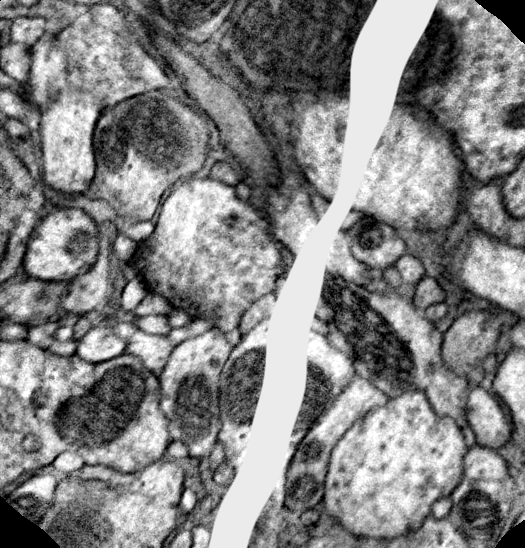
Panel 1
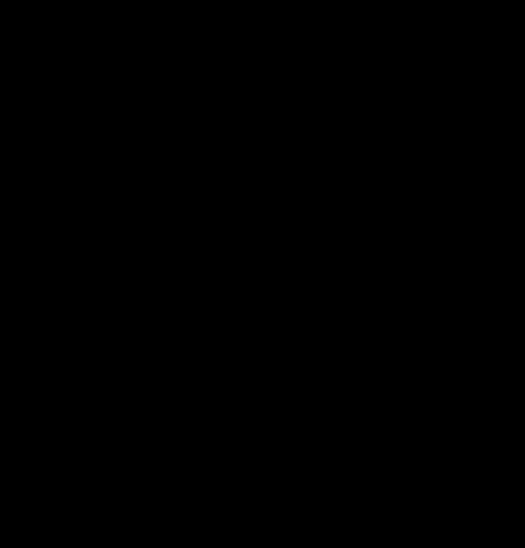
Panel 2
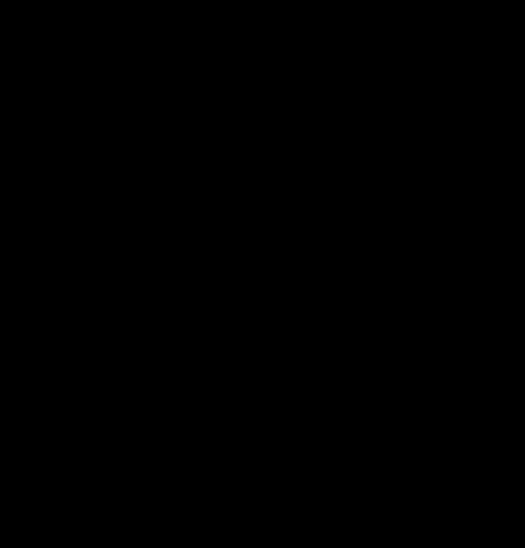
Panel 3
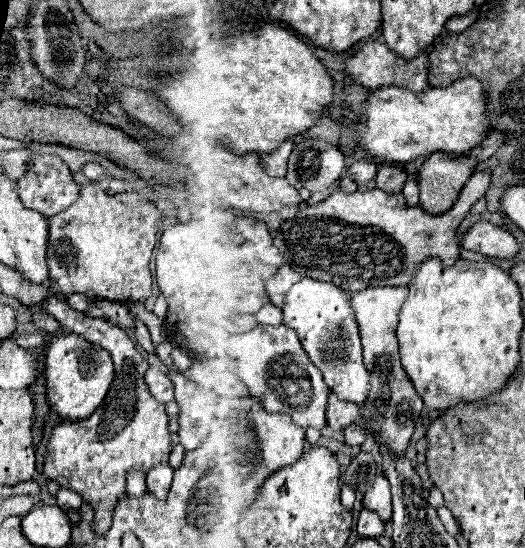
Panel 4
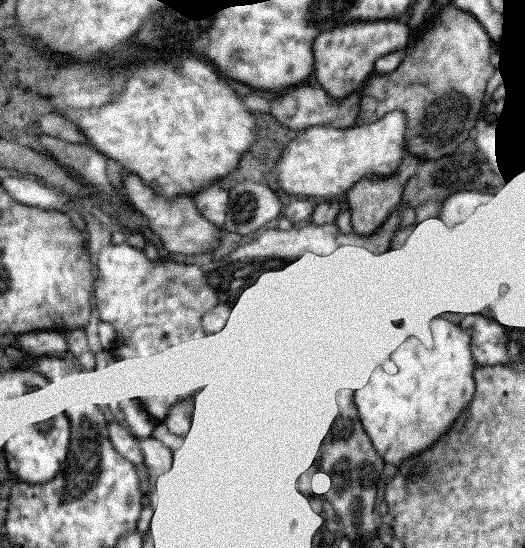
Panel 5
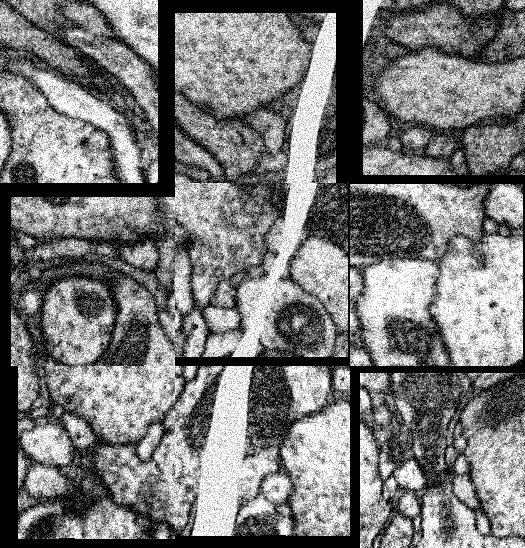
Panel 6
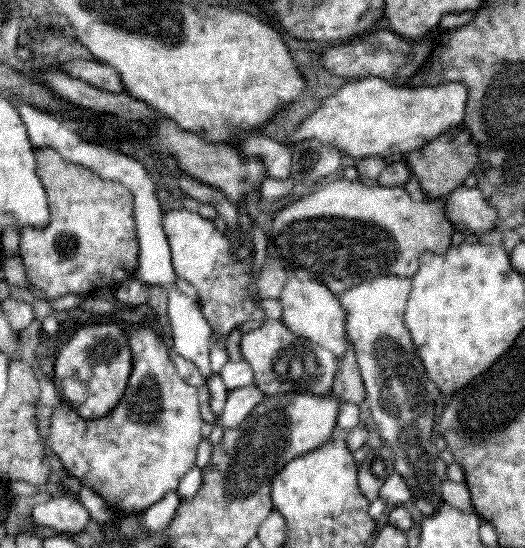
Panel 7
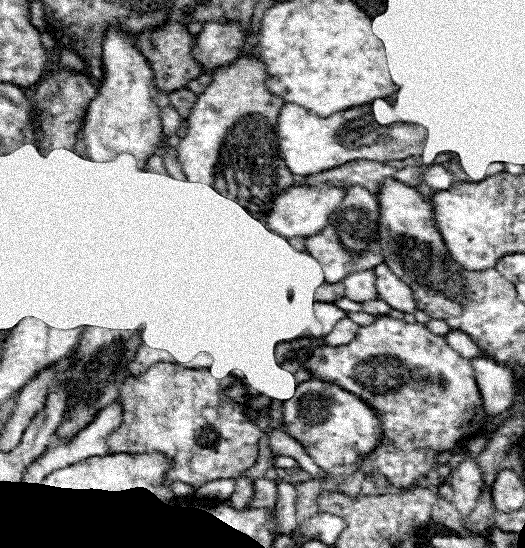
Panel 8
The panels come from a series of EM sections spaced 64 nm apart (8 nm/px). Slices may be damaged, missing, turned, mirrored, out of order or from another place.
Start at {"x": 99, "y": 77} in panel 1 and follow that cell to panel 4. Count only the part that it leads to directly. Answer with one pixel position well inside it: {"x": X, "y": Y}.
{"x": 49, "y": 187}

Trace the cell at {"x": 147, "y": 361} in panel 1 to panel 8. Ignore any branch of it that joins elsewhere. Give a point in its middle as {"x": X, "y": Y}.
{"x": 394, "y": 290}

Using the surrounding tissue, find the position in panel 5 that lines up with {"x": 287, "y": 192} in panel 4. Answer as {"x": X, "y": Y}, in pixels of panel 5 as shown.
{"x": 227, "y": 238}

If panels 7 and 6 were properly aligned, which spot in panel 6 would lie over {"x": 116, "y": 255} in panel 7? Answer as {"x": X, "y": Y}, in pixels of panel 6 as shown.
{"x": 113, "y": 209}

